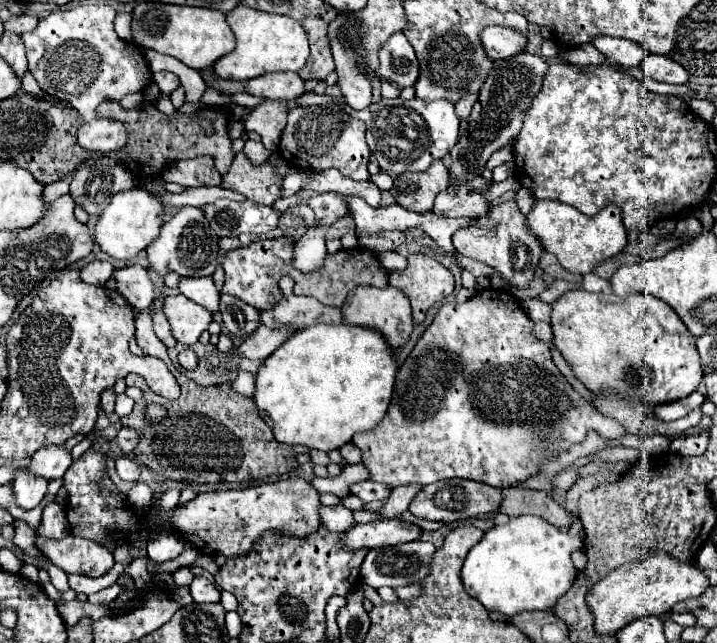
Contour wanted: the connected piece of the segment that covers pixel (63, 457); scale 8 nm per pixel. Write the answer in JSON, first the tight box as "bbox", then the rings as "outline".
{"bbox":[26,445,72,481],"outline":[[[54,445],[54,447],[46,447],[46,449],[40,449],[38,453],[34,453],[34,457],[30,459],[30,465],[26,469],[30,473],[42,475],[50,481],[56,477],[64,477],[66,469],[70,465],[72,465],[70,451],[64,445]]]}

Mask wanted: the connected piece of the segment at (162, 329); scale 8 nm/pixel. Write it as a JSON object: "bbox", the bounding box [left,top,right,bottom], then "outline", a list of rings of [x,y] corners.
{"bbox":[152,309,176,347],"outline":[[[152,309],[152,319],[154,319],[154,333],[158,335],[158,339],[160,339],[166,347],[174,347],[174,345],[176,345],[176,339],[174,339],[172,333],[170,333],[170,325],[168,325],[164,313]]]}

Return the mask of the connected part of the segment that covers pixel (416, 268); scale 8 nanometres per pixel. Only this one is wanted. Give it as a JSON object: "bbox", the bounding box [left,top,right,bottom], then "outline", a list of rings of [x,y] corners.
{"bbox":[390,253,454,325],"outline":[[[416,253],[408,257],[408,267],[404,271],[390,273],[390,285],[406,293],[414,323],[418,325],[434,303],[444,301],[454,291],[454,277],[436,259]]]}

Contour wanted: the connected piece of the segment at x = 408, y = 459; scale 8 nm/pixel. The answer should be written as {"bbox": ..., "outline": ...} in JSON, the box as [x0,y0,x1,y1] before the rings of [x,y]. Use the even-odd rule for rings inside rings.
{"bbox":[352,289,626,489],"outline":[[[502,289],[478,291],[474,297],[470,297],[464,303],[444,303],[438,309],[432,325],[418,339],[416,347],[412,349],[408,359],[398,369],[392,401],[390,401],[390,407],[388,407],[388,413],[384,415],[384,419],[374,429],[358,433],[352,439],[354,445],[358,445],[362,449],[362,455],[364,455],[362,461],[370,471],[370,479],[386,483],[390,487],[400,487],[400,485],[422,485],[424,487],[424,485],[434,483],[438,479],[462,477],[462,479],[480,481],[480,483],[486,483],[486,485],[492,485],[492,487],[498,487],[498,489],[506,489],[506,487],[518,487],[520,483],[524,483],[526,479],[536,475],[538,467],[542,463],[550,461],[552,457],[560,455],[562,451],[568,451],[572,445],[582,443],[586,439],[588,431],[596,431],[600,437],[606,437],[606,439],[622,437],[626,431],[622,431],[622,425],[618,421],[612,421],[610,417],[606,417],[600,411],[596,411],[594,407],[590,407],[590,403],[586,399],[582,399],[580,393],[574,391],[574,387],[566,381],[566,377],[554,365],[548,343],[536,339],[534,333],[532,333],[532,327],[534,327],[534,321],[524,313],[518,299],[514,295],[510,295],[508,291],[502,291]]]}

